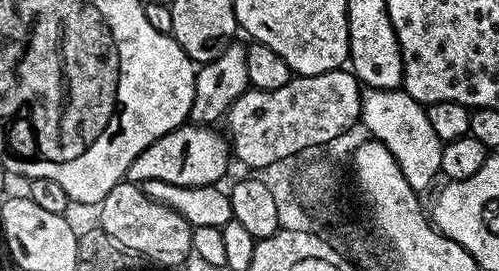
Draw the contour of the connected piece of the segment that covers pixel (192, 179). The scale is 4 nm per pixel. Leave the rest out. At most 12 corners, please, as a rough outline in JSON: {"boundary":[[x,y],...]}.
{"boundary":[[190,122],[157,138],[126,179],[207,188],[233,164],[228,137]]}

